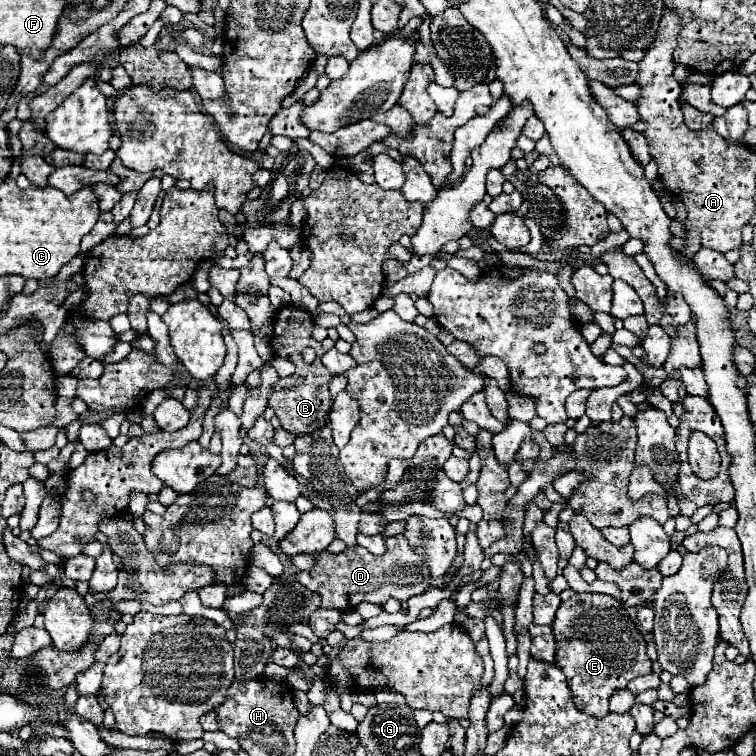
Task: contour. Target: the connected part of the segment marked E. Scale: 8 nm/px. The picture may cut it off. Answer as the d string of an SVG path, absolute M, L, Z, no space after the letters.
M574 593L564 601L552 623L556 639L556 661L566 675L574 695L574 705L592 717L608 713L608 699L614 691L626 689L630 679L652 673L652 661L646 655L646 641L626 615L622 603L610 595Z

